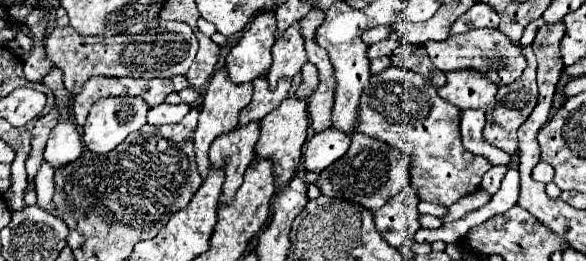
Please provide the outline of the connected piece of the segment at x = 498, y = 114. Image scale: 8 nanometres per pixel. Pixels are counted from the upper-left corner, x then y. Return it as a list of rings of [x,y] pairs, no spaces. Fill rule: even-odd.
[[[530,46],[524,48],[524,54],[528,58],[526,60],[528,66],[524,68],[522,76],[514,84],[508,84],[506,88],[498,88],[496,106],[492,112],[486,114],[486,126],[484,126],[484,140],[496,148],[508,152],[508,154],[516,154],[516,150],[518,150],[516,130],[520,128],[522,122],[526,122],[526,118],[530,116],[530,112],[536,106],[536,56],[534,56]]]

